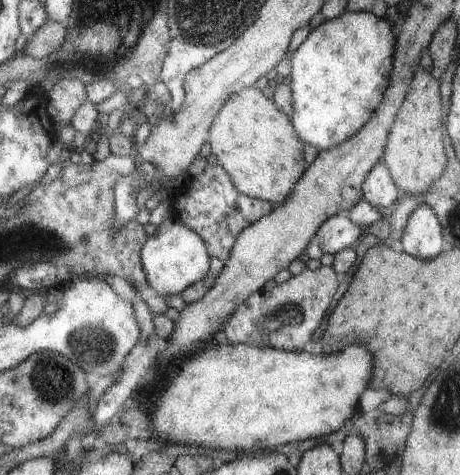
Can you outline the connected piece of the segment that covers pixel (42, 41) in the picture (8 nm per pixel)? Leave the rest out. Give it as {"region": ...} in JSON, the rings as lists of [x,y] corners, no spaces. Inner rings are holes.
{"region":[[[46,19],[27,37],[22,52],[29,57],[42,59],[61,45],[64,33],[65,23],[57,23]]]}

